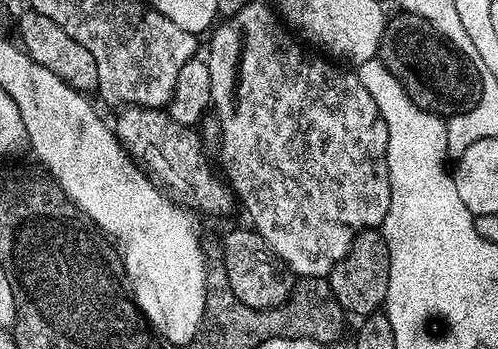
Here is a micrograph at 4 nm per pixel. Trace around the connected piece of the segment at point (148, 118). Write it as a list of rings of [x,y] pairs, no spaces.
[[[125,105],[114,120],[114,132],[132,160],[185,209],[197,215],[224,213],[228,209],[230,189],[208,166],[204,138],[193,126],[178,123],[164,109],[144,109]]]

